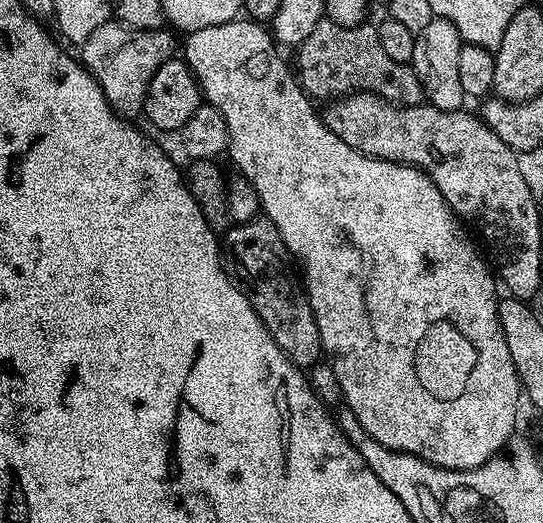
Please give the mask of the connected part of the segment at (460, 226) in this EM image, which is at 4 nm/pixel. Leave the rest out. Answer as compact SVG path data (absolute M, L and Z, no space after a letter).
M236 17L221 25L197 29L184 39L187 40L184 43L182 40L181 43L183 62L194 73L202 98L225 117L226 154L231 155L235 162L234 170L248 179L253 189L257 189L262 214L269 221L273 221L273 225L277 225L281 241L285 241L296 264L301 268L307 300L317 321L317 333L321 333L323 355L326 362L330 363L333 373L337 373L342 402L351 410L353 417L361 421L361 429L365 429L365 433L373 437L373 441L381 441L381 445L391 451L415 455L426 463L450 471L468 471L488 463L494 455L500 454L506 448L516 434L515 422L519 419L521 388L513 357L509 357L509 345L505 345L505 333L501 333L499 299L495 295L496 276L488 260L479 256L474 241L467 236L468 228L463 220L451 210L445 197L441 197L437 185L433 185L433 181L424 171L404 163L374 159L371 155L345 145L345 141L341 141L337 133L330 131L322 114L318 110L315 112L316 104L299 84L296 72L287 68L282 55L284 52L277 46L272 32L264 24L246 17Z

